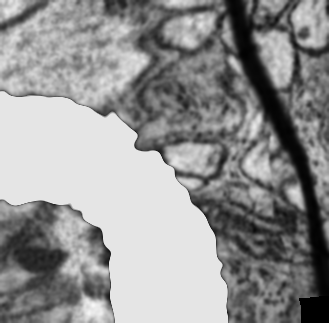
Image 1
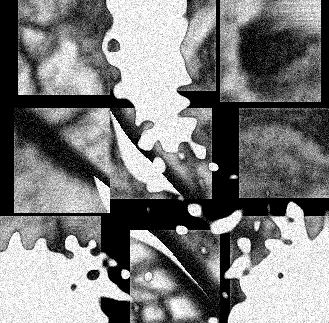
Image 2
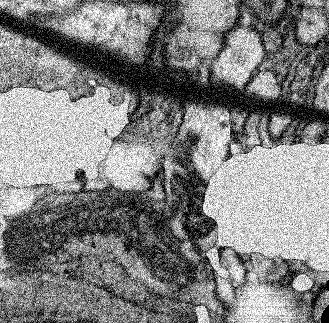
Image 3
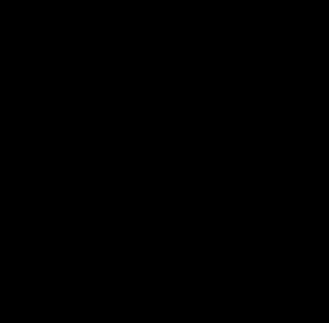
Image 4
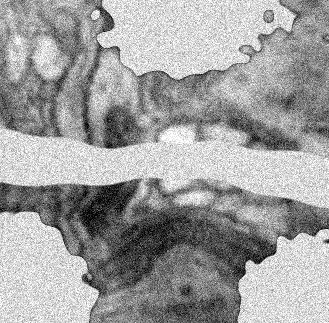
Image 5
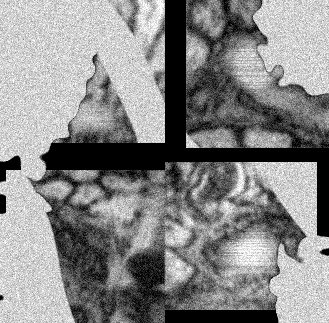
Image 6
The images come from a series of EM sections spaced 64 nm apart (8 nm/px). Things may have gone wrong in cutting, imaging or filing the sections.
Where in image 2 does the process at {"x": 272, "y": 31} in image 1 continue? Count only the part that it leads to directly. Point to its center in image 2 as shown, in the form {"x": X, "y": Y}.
{"x": 88, "y": 87}

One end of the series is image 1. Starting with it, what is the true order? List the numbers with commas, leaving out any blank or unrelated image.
1, 6, 5, 3, 2

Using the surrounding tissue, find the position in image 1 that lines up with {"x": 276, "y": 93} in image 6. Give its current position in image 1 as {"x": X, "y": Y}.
{"x": 128, "y": 113}

